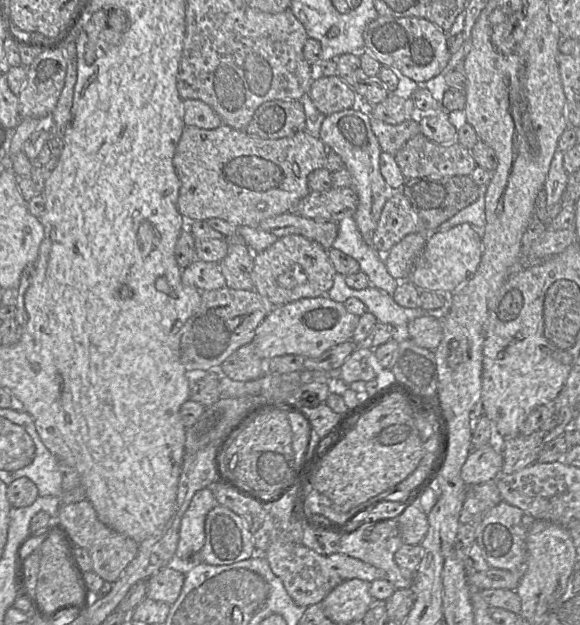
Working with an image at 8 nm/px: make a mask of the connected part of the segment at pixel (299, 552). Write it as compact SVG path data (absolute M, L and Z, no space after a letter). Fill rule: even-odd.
M276 520L269 547L263 556L268 561L272 572L282 581L294 603L305 608L320 603L343 581L360 579L371 583L377 579L385 579L383 570L356 558L339 552L331 555L320 555L302 543L290 542L285 534L285 526L281 526Z

